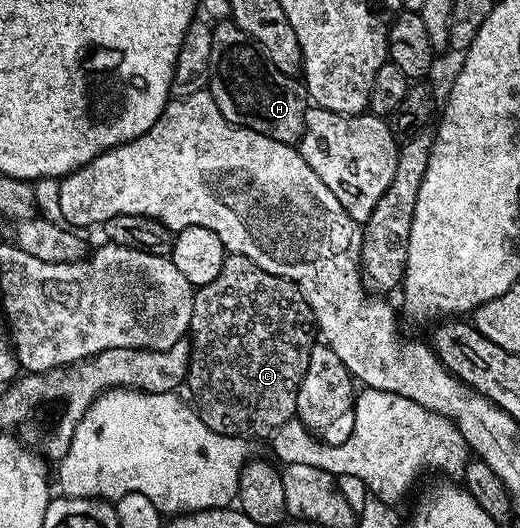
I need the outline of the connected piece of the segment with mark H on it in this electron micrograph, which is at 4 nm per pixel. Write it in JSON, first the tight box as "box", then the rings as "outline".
{"box":[208,19,310,145],"outline":[[[231,19],[219,21],[212,29],[208,88],[214,102],[218,102],[218,110],[238,128],[249,128],[266,134],[266,138],[291,145],[304,134],[304,115],[310,100],[303,83],[275,68],[256,40]]]}

